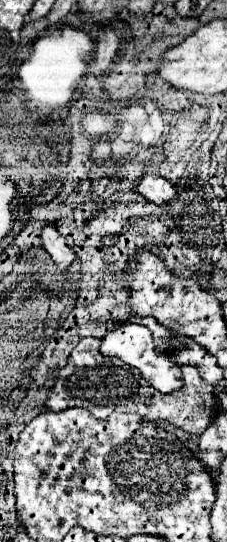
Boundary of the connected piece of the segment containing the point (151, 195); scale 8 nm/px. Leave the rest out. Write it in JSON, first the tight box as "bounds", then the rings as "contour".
{"bounds":[137,172,177,204],"contour":[[[151,172],[143,174],[143,178],[141,178],[139,186],[137,186],[137,192],[143,194],[153,204],[169,204],[171,200],[177,198],[175,186],[165,178],[153,176]]]}

